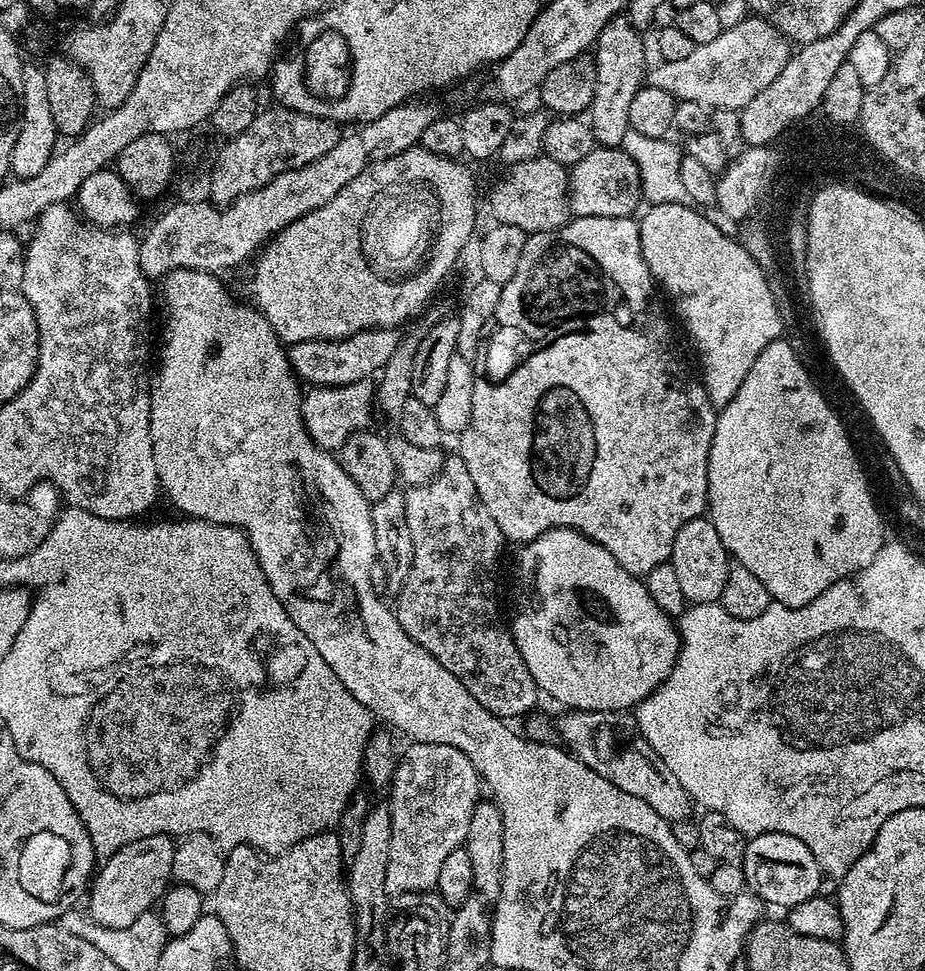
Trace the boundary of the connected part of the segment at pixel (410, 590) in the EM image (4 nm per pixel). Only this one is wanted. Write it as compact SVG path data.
M449 455L444 461L443 468L429 484L417 484L409 487L404 492L404 496L406 526L410 528L413 543L413 565L410 566L409 576L405 578L398 593L400 605L395 605L394 608L396 620L402 626L404 633L414 642L418 642L418 646L422 650L426 650L435 663L446 666L446 670L450 670L450 674L454 674L454 678L458 678L458 682L462 682L462 686L466 686L466 690L470 690L473 698L490 714L494 714L497 718L509 718L508 716L520 716L523 712L529 711L528 713L531 713L533 711L531 708L536 704L536 696L538 697L536 682L530 674L526 662L520 657L520 651L512 638L511 631L506 627L505 621L504 624L500 621L500 608L496 605L496 572L492 567L499 562L500 551L506 547L506 541L498 522L494 522L494 518L490 518L490 510L486 510L486 506L474 486L474 478L470 478L470 470L466 470L464 461L460 459L459 455Z

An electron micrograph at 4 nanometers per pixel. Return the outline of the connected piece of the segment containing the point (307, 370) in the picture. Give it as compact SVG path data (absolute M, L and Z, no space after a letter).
M395 327L370 328L344 339L298 341L287 349L287 353L295 375L301 381L309 380L309 385L333 388L375 377L394 354L401 339L401 333Z

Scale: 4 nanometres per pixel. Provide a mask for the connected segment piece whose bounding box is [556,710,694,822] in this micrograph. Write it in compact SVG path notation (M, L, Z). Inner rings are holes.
M568 710L565 716L557 722L556 728L560 731L559 743L576 759L582 761L590 770L604 776L615 788L622 789L634 798L642 798L654 814L663 820L675 822L689 819L693 814L694 801L686 790L682 790L682 782L674 778L667 768L661 766L654 759L651 751L640 748L628 748L623 752L616 745L612 735L624 724L624 716L619 712L578 712ZM644 751L644 752L643 752Z

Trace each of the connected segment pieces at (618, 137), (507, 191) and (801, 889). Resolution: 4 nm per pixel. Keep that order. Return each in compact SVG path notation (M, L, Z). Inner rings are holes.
M617 18L610 21L608 27L600 33L600 39L595 45L594 63L598 86L590 109L590 125L597 145L618 148L629 135L630 104L634 102L634 94L638 94L645 83L646 69L650 64L644 53L644 40L639 35L643 36L627 19Z
M541 154L533 156L531 160L509 164L506 171L508 173L497 182L496 189L492 192L492 212L499 223L518 226L518 230L529 234L555 232L568 223L570 209L567 167Z
M767 832L751 837L744 845L744 883L753 896L760 897L765 905L773 904L776 908L787 910L806 902L806 898L821 891L822 873L814 854L806 847L806 842L790 834Z

